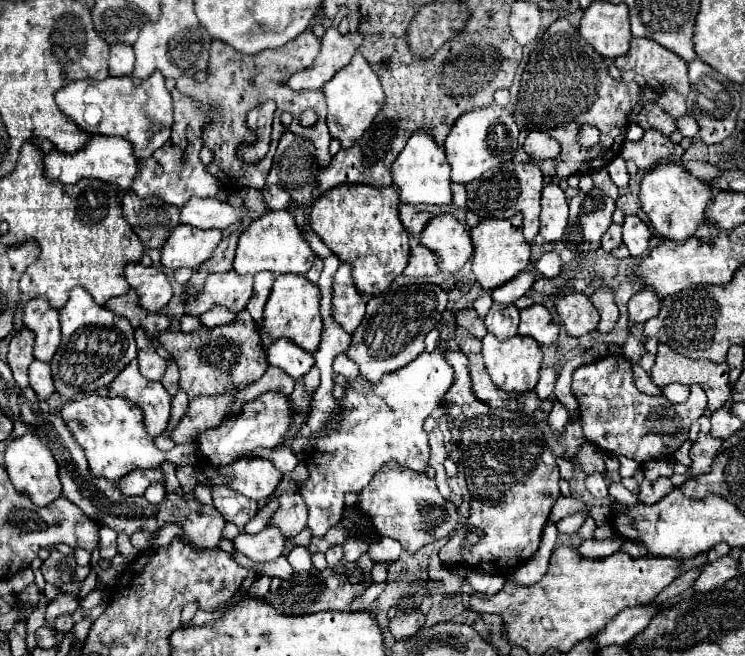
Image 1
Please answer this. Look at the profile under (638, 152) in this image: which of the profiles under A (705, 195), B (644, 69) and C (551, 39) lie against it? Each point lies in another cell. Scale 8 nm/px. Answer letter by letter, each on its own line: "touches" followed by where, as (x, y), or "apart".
A: touches (664, 161)
B: apart
C: touches (621, 147)

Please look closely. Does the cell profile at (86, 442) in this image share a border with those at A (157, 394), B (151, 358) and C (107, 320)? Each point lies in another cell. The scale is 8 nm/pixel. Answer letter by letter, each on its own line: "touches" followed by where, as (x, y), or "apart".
A: touches (140, 407)
B: apart
C: touches (82, 397)

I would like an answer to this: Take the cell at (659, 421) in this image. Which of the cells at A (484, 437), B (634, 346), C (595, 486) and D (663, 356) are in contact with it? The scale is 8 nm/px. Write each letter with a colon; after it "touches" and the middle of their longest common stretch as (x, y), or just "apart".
A: touches (582, 428)
B: touches (625, 359)
C: apart
D: touches (703, 390)

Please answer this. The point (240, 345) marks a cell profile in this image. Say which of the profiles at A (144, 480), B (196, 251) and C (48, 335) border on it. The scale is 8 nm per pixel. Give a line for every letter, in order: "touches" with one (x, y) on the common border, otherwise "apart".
A: apart
B: apart
C: apart

